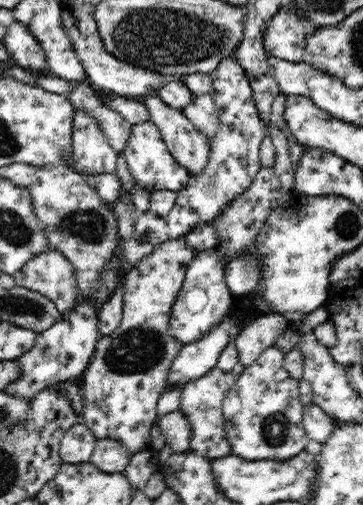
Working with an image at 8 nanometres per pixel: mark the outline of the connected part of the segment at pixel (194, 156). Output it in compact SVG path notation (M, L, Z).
M157 93L147 94L140 100L147 106L147 110L151 114L151 122L159 129L163 142L167 144L167 150L171 151L175 162L187 169L191 176L199 176L209 162L210 139L199 132L181 110L165 105Z

